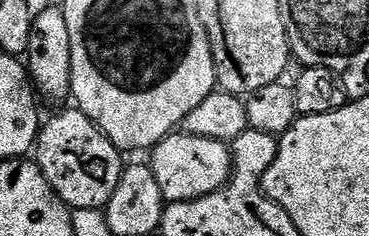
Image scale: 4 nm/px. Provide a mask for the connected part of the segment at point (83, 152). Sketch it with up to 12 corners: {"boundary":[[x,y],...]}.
{"boundary":[[78,107],[46,117],[33,159],[67,207],[106,209],[121,150]]}

